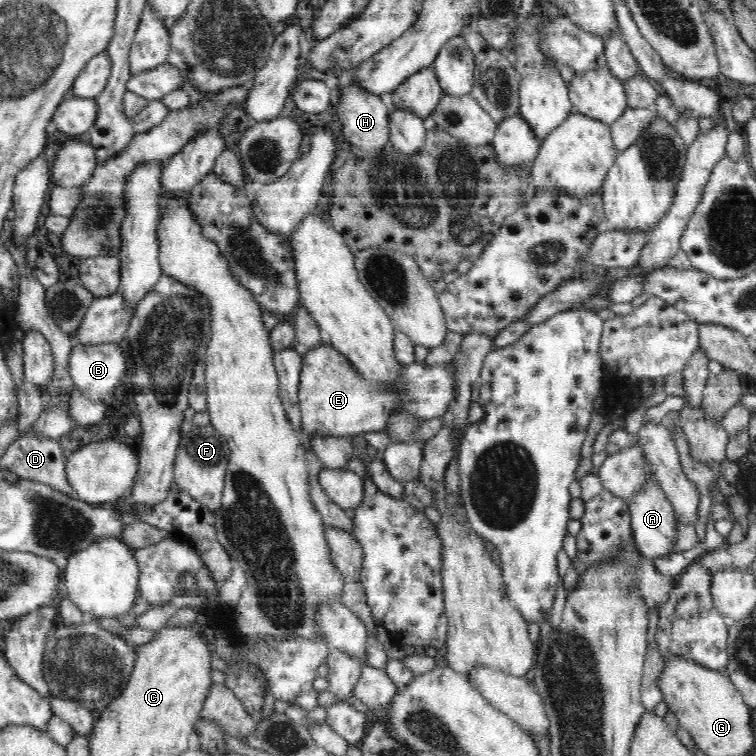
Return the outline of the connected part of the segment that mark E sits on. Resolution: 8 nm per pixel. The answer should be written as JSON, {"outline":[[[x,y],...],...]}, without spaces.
{"outline":[[[326,339],[307,353],[302,355],[300,386],[299,386],[299,409],[303,416],[301,434],[306,435],[308,440],[311,436],[326,435],[339,437],[353,437],[367,432],[386,431],[390,426],[390,420],[396,414],[404,414],[405,418],[412,418],[414,422],[430,420],[430,418],[442,417],[448,408],[449,402],[454,398],[456,391],[456,378],[453,375],[453,364],[434,364],[428,366],[424,362],[414,362],[395,370],[395,377],[389,381],[367,380],[358,369],[338,352],[332,343]]]}

